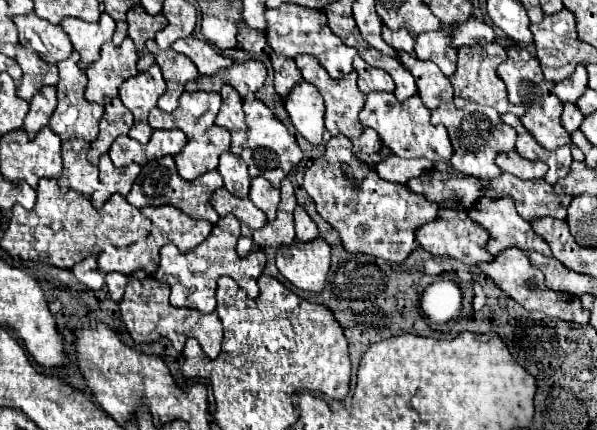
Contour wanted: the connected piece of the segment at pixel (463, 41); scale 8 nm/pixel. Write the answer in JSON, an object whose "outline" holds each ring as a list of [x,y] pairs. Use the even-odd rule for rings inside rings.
{"outline":[[[470,16],[466,22],[456,24],[456,36],[452,40],[454,48],[466,46],[466,44],[490,44],[494,42],[494,30],[476,16]]]}

